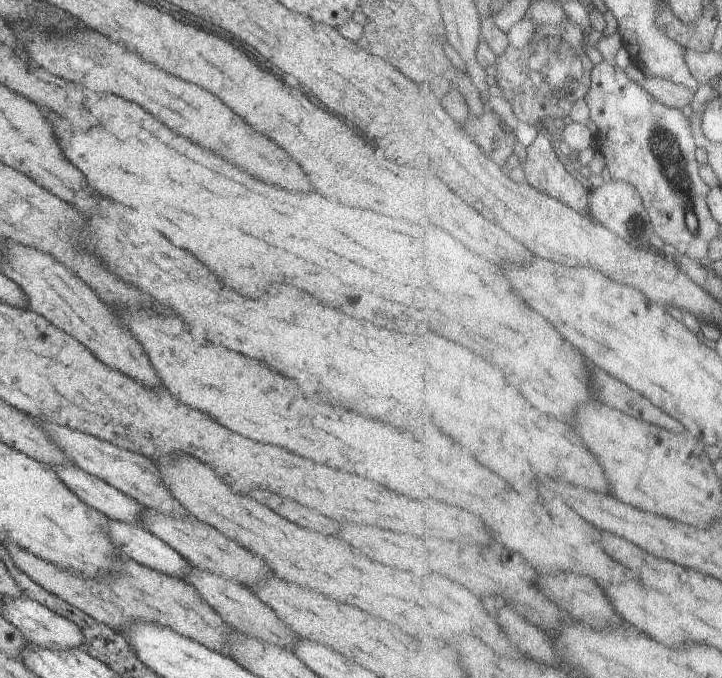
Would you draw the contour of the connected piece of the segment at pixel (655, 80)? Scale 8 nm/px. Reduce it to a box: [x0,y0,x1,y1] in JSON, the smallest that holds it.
[645,77,698,109]

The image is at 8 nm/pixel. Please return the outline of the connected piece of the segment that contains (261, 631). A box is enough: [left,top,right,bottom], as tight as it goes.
[183,566,294,650]

